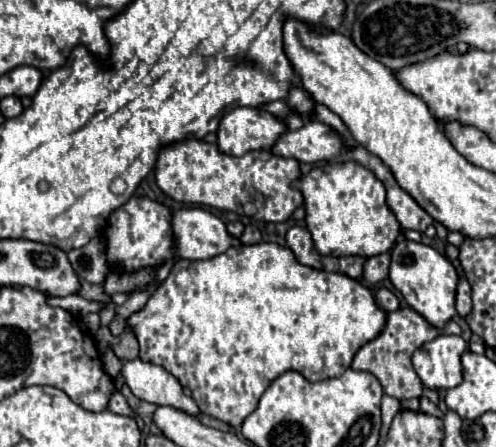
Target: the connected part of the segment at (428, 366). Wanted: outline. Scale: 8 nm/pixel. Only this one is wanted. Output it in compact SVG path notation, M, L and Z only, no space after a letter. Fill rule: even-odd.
M439 334L415 350L413 368L427 388L449 390L461 382L461 354L465 350L467 342L461 336Z

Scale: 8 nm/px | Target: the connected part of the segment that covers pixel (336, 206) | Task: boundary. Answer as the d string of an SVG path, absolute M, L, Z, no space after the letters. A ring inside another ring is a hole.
M333 162L325 168L313 168L309 174L301 176L297 182L293 182L295 188L301 190L305 200L305 220L309 222L309 232L313 236L315 248L323 256L377 256L383 252L389 252L401 232L399 220L389 210L385 202L385 186L383 182L365 166L355 162Z

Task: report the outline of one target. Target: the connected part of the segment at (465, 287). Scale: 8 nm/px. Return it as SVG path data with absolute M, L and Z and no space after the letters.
M461 278L459 286L457 286L457 314L465 318L467 314L471 314L471 308L473 308L473 304L471 304L471 286L465 278Z

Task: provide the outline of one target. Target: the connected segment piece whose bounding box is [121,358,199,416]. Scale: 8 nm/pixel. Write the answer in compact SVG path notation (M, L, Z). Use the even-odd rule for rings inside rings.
M137 358L121 368L121 376L137 398L159 406L167 404L191 416L199 416L199 406L195 404L195 400L183 394L177 378L171 376L163 366L149 364Z

